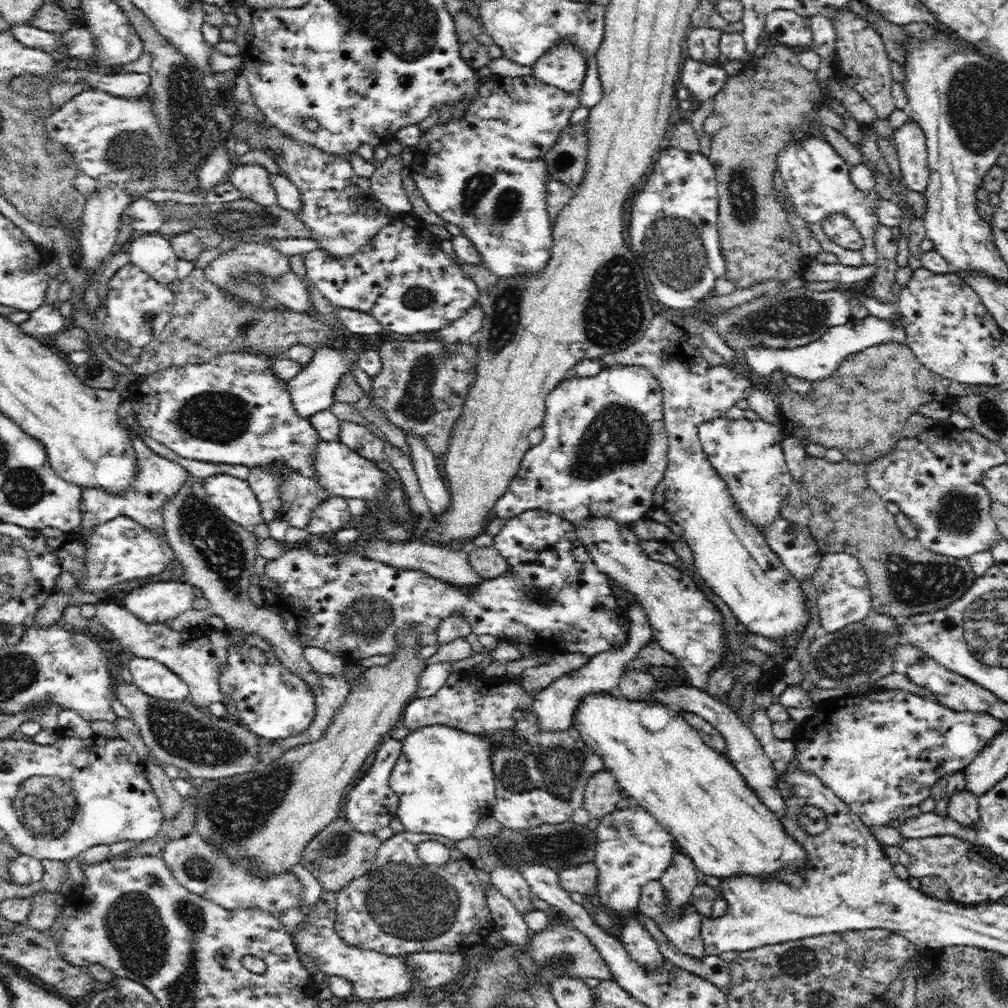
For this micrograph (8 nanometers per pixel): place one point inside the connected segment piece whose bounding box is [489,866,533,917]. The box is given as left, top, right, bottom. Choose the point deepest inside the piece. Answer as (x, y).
(510, 882)

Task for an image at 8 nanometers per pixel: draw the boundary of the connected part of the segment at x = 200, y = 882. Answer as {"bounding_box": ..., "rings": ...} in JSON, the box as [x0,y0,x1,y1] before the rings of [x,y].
{"bounding_box":[161,831,302,918],"rings":[[[195,831],[178,840],[168,841],[161,852],[161,858],[181,886],[226,910],[258,908],[279,918],[283,913],[296,909],[301,904],[302,882],[299,882],[292,872],[276,876],[251,874],[249,867],[253,862],[249,860],[246,860],[246,863],[230,862],[228,856],[217,852],[212,845],[208,845],[208,842],[202,839],[200,833]]]}

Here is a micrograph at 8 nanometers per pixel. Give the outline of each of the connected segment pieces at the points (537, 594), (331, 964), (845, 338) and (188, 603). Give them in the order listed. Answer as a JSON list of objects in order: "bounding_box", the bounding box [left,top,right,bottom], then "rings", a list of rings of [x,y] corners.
[{"bounding_box":[259,510,630,665],"rings":[[[528,510],[522,515],[504,519],[504,526],[502,526],[502,528],[498,530],[498,534],[494,536],[492,546],[506,559],[509,568],[506,573],[493,579],[485,579],[484,582],[476,584],[474,588],[465,588],[465,586],[464,588],[460,588],[459,586],[438,580],[436,577],[430,576],[421,570],[398,568],[374,559],[368,559],[366,556],[356,552],[356,550],[336,551],[330,554],[318,555],[318,553],[314,553],[314,551],[308,549],[308,547],[290,548],[284,551],[284,554],[282,554],[280,558],[268,561],[265,566],[265,573],[261,570],[261,567],[259,568],[259,586],[260,591],[264,593],[265,600],[262,609],[272,610],[278,613],[280,618],[284,619],[286,631],[290,632],[290,635],[296,638],[299,644],[302,644],[303,648],[316,647],[328,651],[334,656],[342,658],[348,665],[354,665],[359,660],[366,657],[370,658],[374,655],[397,654],[398,650],[400,650],[398,635],[399,632],[403,631],[406,627],[418,629],[421,647],[434,646],[438,638],[436,628],[438,628],[440,622],[444,622],[444,620],[452,621],[453,613],[456,612],[462,612],[465,620],[467,620],[471,626],[471,632],[474,632],[474,634],[478,636],[480,636],[480,634],[492,634],[492,636],[498,637],[500,642],[506,641],[514,645],[517,645],[518,642],[522,642],[523,644],[528,644],[534,652],[549,651],[564,654],[572,651],[581,651],[586,656],[592,657],[612,648],[623,646],[626,643],[628,639],[628,628],[630,628],[630,619],[627,610],[622,609],[622,607],[618,605],[616,601],[617,598],[612,593],[612,589],[610,589],[611,585],[610,581],[608,581],[608,577],[596,566],[592,557],[588,555],[588,551],[584,549],[584,545],[580,544],[580,539],[578,539],[578,535],[576,535],[576,527],[569,520],[555,513],[548,512],[548,510]]]},{"bounding_box":[290,890,415,1001],"rings":[[[324,890],[319,902],[312,906],[311,913],[298,926],[296,934],[290,934],[296,952],[302,951],[310,955],[316,967],[329,977],[342,976],[353,985],[353,998],[358,1000],[373,1001],[392,999],[398,994],[408,994],[413,990],[415,974],[408,967],[406,959],[399,956],[353,947],[344,943],[335,929],[337,900],[336,893]]]},{"bounding_box":[744,316,906,383],"rings":[[[866,316],[862,319],[856,319],[854,317],[843,325],[830,327],[823,335],[820,336],[818,340],[812,341],[810,344],[800,345],[796,348],[764,348],[763,346],[748,346],[744,348],[746,361],[750,365],[750,369],[756,374],[767,376],[772,375],[773,372],[782,372],[784,375],[791,375],[792,377],[798,377],[803,380],[808,380],[810,383],[816,383],[820,380],[828,379],[832,377],[836,370],[839,370],[840,364],[846,359],[846,356],[863,351],[865,348],[874,346],[876,344],[886,344],[886,342],[896,342],[898,344],[906,343],[906,331],[902,323],[900,323],[900,318],[894,323],[894,321],[887,322],[873,316]]]},{"bounding_box":[122,581,194,622],"rings":[[[160,581],[142,585],[127,593],[122,604],[144,622],[166,622],[193,608],[194,585],[189,582]]]}]

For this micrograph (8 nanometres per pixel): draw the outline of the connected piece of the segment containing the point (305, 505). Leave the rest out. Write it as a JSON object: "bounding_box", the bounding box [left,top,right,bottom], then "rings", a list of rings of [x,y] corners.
{"bounding_box":[126,351,330,529],"rings":[[[226,351],[225,353],[220,353],[216,357],[216,360],[210,360],[210,363],[208,364],[186,364],[178,368],[172,366],[166,370],[154,372],[152,376],[139,376],[139,381],[131,384],[131,391],[127,394],[126,400],[132,403],[134,410],[134,417],[132,420],[146,431],[146,435],[158,443],[170,448],[170,450],[179,454],[182,458],[214,462],[216,464],[243,464],[250,469],[252,467],[264,467],[266,470],[273,464],[282,463],[282,465],[288,469],[288,474],[284,476],[284,480],[282,480],[282,484],[280,484],[282,500],[281,510],[284,512],[284,514],[282,514],[282,519],[288,522],[288,526],[306,529],[310,517],[316,512],[316,508],[318,508],[324,500],[330,498],[327,490],[324,490],[320,486],[316,471],[314,470],[316,456],[315,448],[318,446],[318,442],[320,442],[321,439],[320,435],[318,435],[318,431],[312,427],[312,422],[308,418],[296,414],[296,409],[294,409],[294,404],[292,403],[287,383],[284,380],[278,379],[273,372],[273,362],[277,357],[280,356],[256,355],[256,353],[250,353],[248,351]]]}

